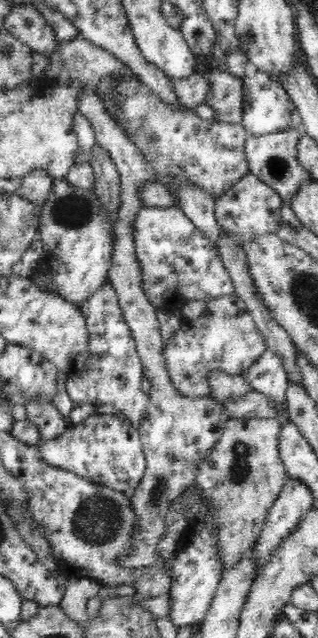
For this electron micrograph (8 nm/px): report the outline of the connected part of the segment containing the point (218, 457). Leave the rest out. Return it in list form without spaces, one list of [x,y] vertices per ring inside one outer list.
[[[230,418],[224,431],[219,437],[214,449],[206,455],[199,465],[199,472],[194,484],[201,489],[201,495],[211,501],[211,516],[205,519],[205,525],[213,527],[213,537],[217,547],[217,554],[223,571],[234,567],[240,557],[255,544],[261,534],[270,508],[280,495],[284,484],[289,479],[286,468],[280,459],[279,437],[282,429],[281,421],[276,418]]]

